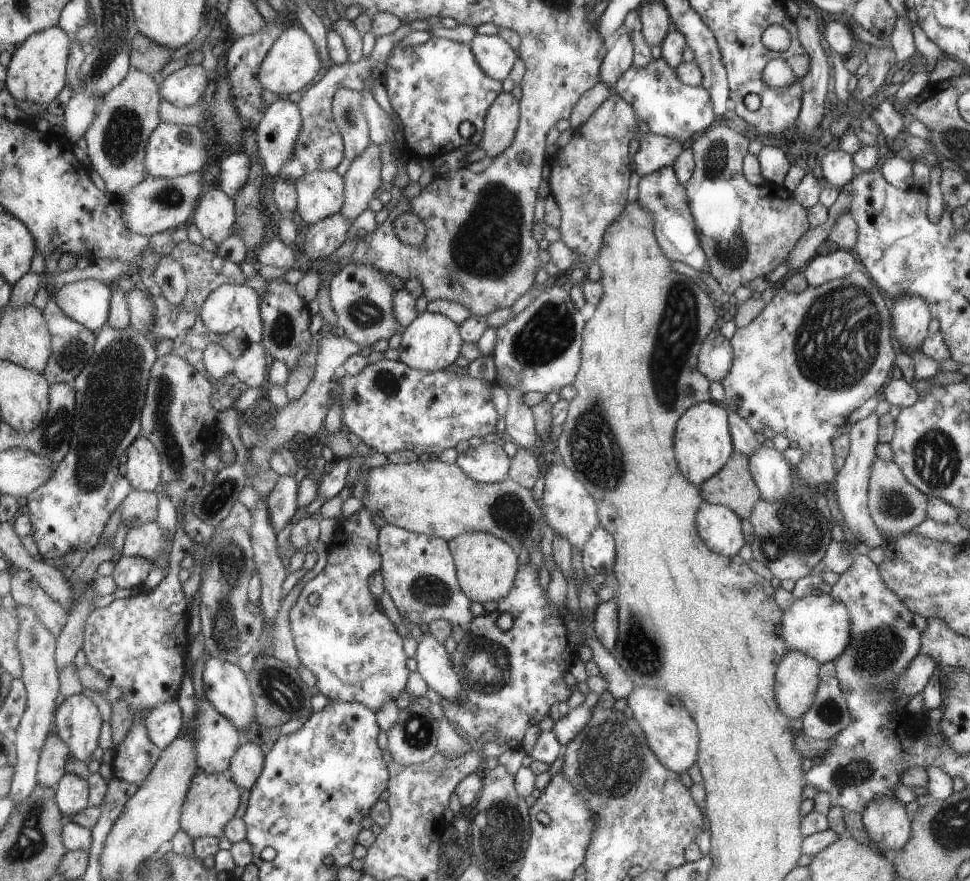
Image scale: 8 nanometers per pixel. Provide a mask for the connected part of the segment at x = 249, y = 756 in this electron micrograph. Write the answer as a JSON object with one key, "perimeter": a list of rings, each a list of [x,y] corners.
{"perimeter":[[[242,742],[231,760],[227,773],[243,789],[250,790],[261,776],[262,762],[265,762],[260,746]]]}

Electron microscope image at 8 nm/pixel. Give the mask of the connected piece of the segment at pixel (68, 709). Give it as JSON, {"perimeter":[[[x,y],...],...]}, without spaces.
{"perimeter":[[[86,694],[72,695],[59,706],[56,720],[56,728],[70,745],[74,756],[84,762],[90,762],[94,750],[100,746],[100,734],[102,734],[102,726],[104,726],[104,716],[102,716],[98,704]]]}

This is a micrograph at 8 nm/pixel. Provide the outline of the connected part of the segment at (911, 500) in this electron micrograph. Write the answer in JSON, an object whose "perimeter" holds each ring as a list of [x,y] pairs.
{"perimeter":[[[878,457],[874,461],[869,478],[869,493],[867,505],[872,520],[883,533],[898,534],[908,532],[914,526],[919,525],[927,518],[927,500],[923,492],[920,492],[900,470],[894,461],[884,461]]]}

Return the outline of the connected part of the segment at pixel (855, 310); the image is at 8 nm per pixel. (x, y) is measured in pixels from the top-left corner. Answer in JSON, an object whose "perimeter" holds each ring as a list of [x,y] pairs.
{"perimeter":[[[856,269],[851,275],[838,280],[831,280],[817,287],[808,286],[806,290],[798,294],[776,286],[774,295],[764,307],[764,310],[750,324],[737,328],[734,336],[729,341],[733,348],[733,361],[728,374],[721,380],[726,394],[725,406],[738,414],[740,418],[743,418],[752,427],[752,430],[761,437],[764,429],[771,428],[777,435],[782,434],[788,440],[798,442],[803,453],[801,461],[796,466],[799,480],[810,484],[811,487],[815,488],[815,491],[822,492],[823,495],[827,490],[835,492],[838,470],[834,468],[832,440],[847,432],[846,422],[848,422],[850,414],[856,408],[860,408],[860,404],[864,404],[872,394],[876,394],[888,382],[890,372],[893,372],[894,358],[896,358],[896,350],[894,350],[892,340],[890,340],[890,308],[884,302],[882,292],[874,286],[874,280],[870,280],[866,276],[866,272],[862,272],[862,269]]]}

